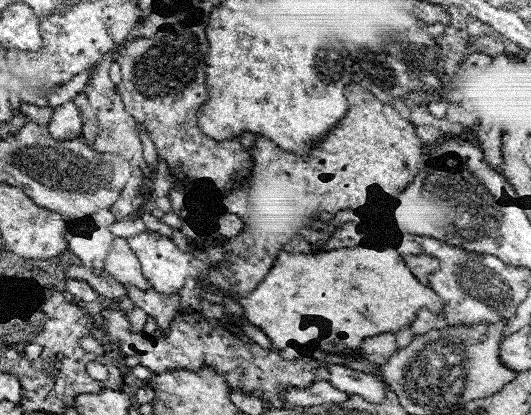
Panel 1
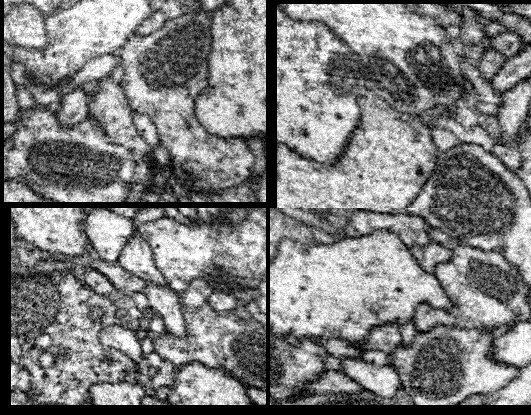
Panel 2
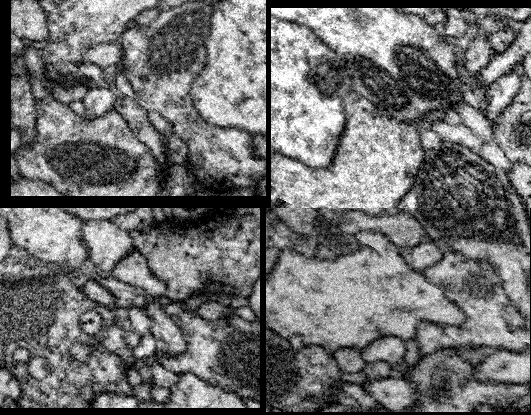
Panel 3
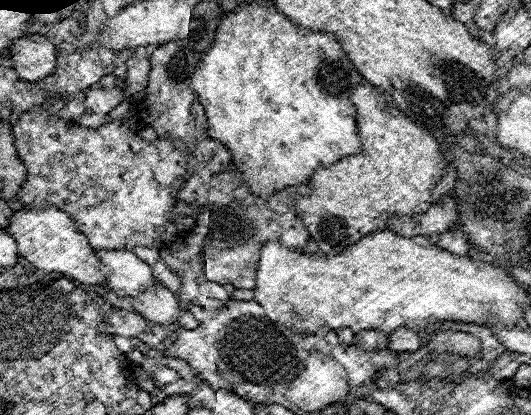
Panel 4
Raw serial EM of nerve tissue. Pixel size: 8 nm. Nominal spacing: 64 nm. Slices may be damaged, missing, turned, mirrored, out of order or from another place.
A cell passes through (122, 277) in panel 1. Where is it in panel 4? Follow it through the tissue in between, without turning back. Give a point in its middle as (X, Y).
(160, 307)

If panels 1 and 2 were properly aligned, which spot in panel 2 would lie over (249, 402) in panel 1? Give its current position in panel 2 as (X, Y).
(260, 391)

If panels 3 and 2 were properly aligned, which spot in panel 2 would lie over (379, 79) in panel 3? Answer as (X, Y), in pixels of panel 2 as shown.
(395, 80)

